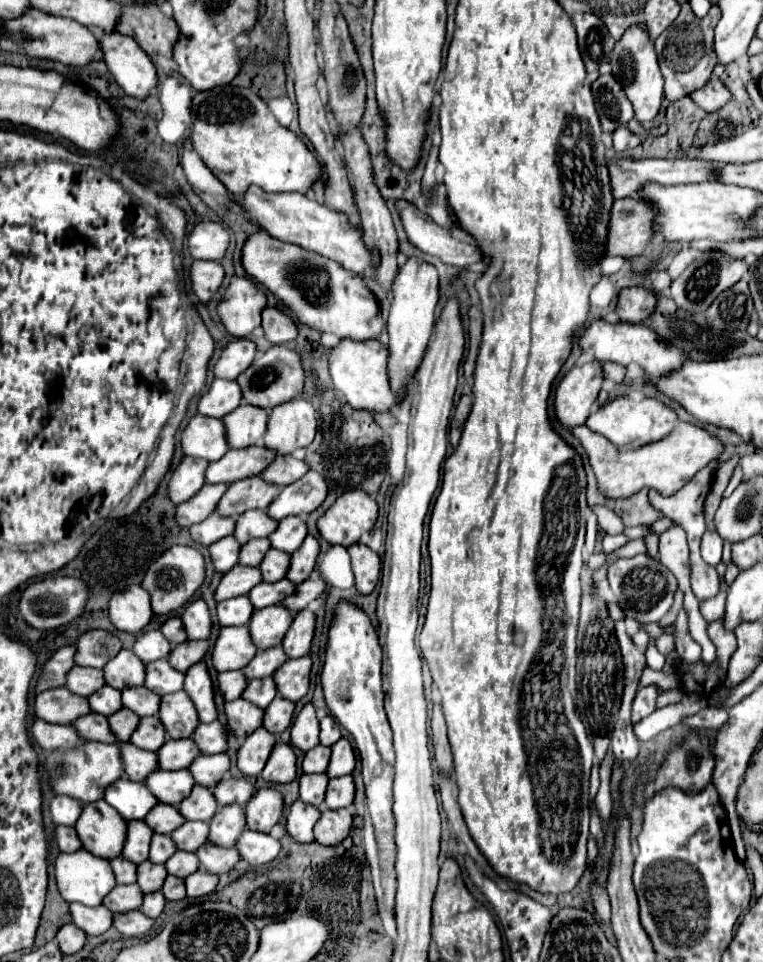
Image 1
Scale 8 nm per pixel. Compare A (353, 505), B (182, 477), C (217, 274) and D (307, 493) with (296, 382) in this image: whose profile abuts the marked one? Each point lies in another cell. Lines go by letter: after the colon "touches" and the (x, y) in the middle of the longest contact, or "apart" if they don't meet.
A: apart
B: apart
C: apart
D: apart

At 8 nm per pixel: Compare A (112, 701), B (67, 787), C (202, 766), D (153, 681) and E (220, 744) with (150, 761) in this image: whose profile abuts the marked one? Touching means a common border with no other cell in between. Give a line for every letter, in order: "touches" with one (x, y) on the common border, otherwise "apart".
A: apart
B: touches (122, 760)
C: apart
D: apart
E: apart

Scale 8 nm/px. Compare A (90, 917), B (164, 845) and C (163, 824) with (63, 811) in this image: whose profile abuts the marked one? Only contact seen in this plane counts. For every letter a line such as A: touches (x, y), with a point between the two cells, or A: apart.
A: apart
B: apart
C: apart

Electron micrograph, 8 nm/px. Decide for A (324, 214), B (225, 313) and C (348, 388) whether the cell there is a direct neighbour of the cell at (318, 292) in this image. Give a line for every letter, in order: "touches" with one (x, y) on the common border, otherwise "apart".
A: touches (293, 243)
B: touches (256, 281)
C: touches (360, 340)

